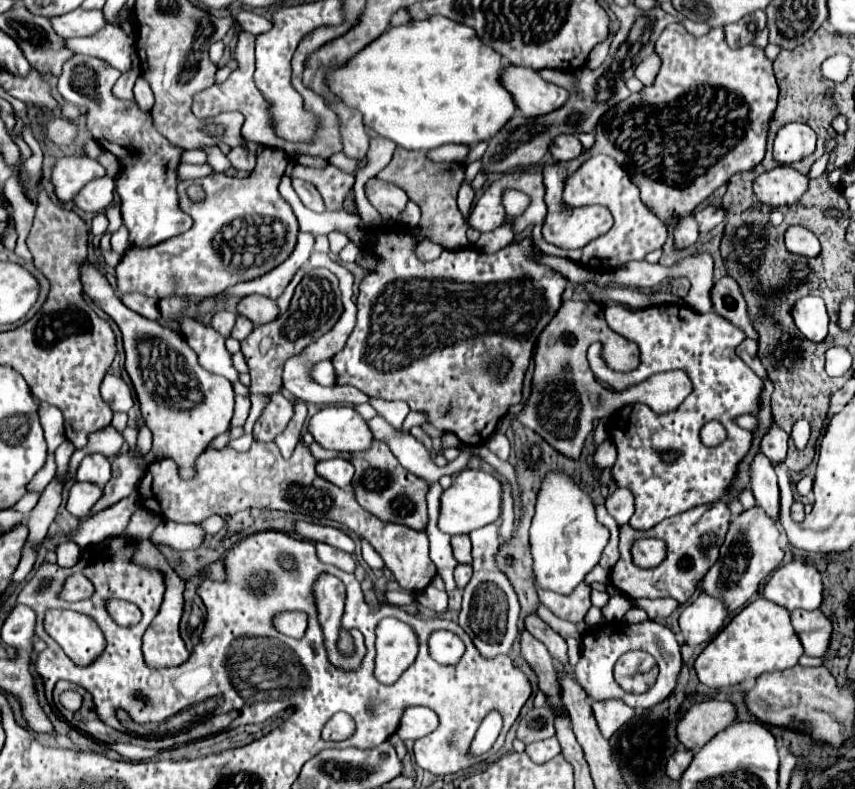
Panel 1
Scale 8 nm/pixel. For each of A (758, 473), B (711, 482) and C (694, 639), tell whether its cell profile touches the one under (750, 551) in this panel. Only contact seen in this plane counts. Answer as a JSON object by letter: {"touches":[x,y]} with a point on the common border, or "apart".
{"A":{"touches":[766,511]},"B":"apart","C":{"touches":[719,597]}}

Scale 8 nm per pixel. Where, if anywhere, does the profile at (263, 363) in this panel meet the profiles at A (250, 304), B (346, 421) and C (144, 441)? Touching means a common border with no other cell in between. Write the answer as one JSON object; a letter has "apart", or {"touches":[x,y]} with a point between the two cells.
{"A":{"touches":[269,322]},"B":"apart","C":"apart"}

